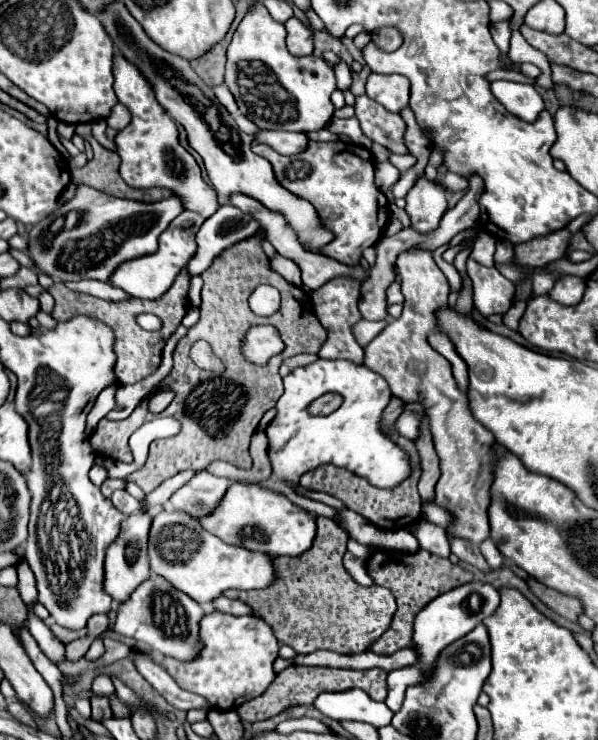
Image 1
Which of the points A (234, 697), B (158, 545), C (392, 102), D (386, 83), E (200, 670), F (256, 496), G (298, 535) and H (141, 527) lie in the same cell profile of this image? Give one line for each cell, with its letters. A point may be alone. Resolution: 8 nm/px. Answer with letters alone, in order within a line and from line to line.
A E
B
C D
F G
H

